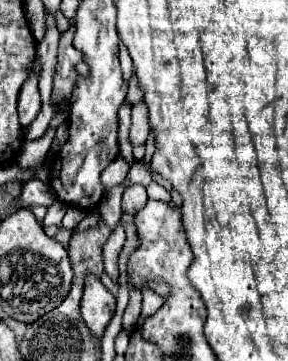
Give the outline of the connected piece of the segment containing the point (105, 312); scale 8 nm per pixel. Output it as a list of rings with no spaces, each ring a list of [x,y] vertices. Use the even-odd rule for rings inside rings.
[[[87,277],[83,299],[81,299],[81,315],[93,337],[97,339],[103,337],[109,321],[115,315],[115,307],[117,301],[103,287],[103,283],[97,277]]]

